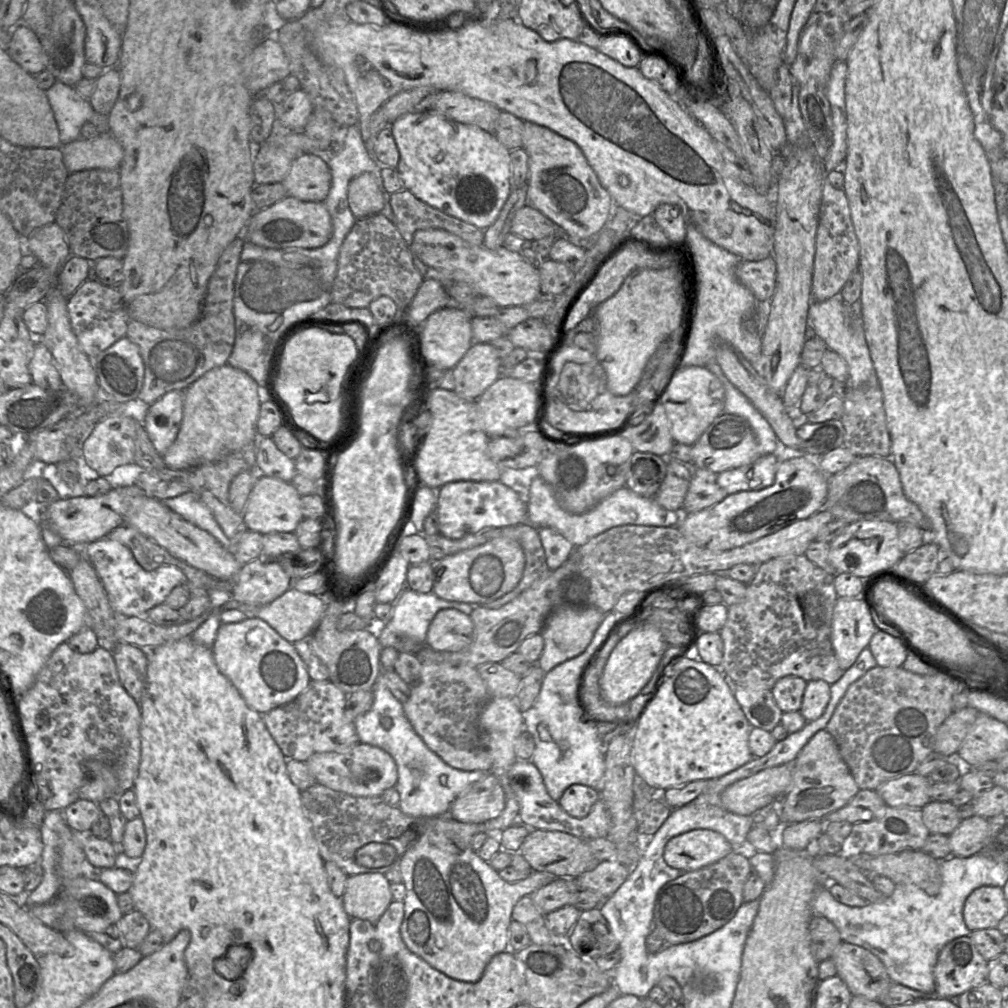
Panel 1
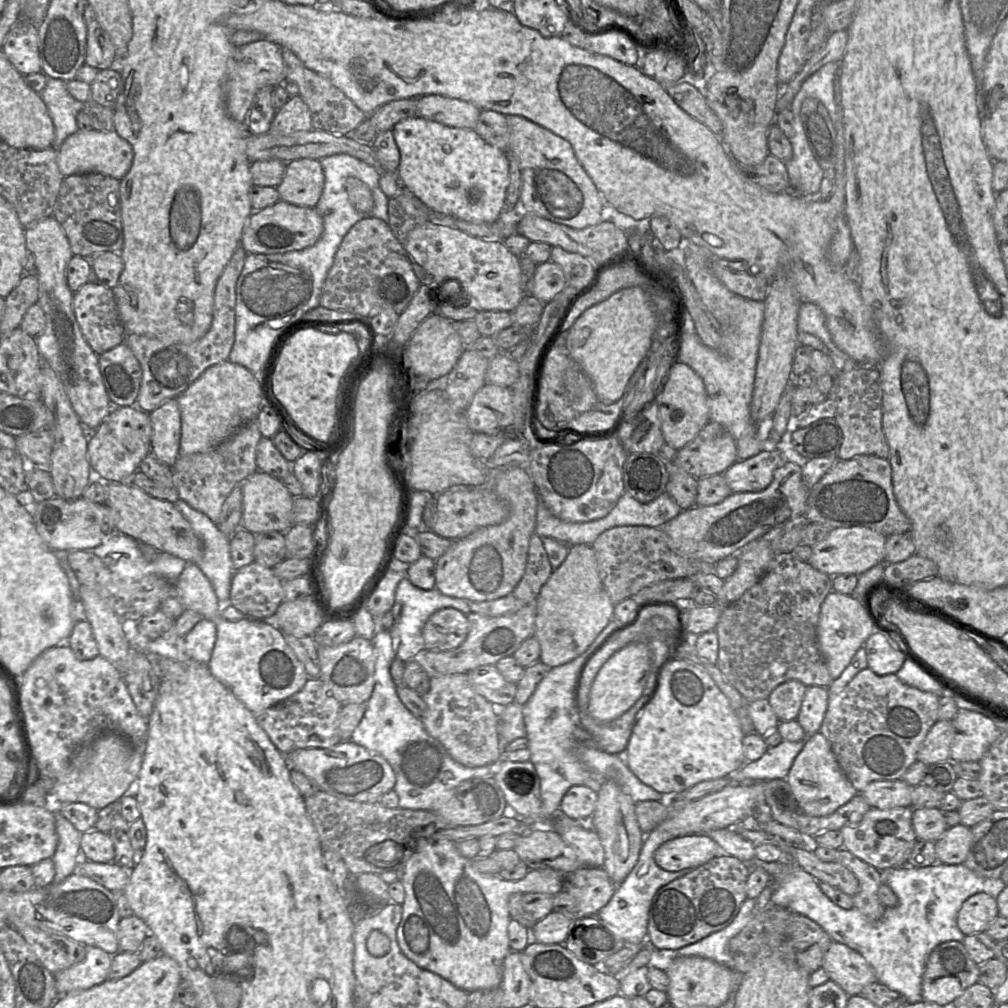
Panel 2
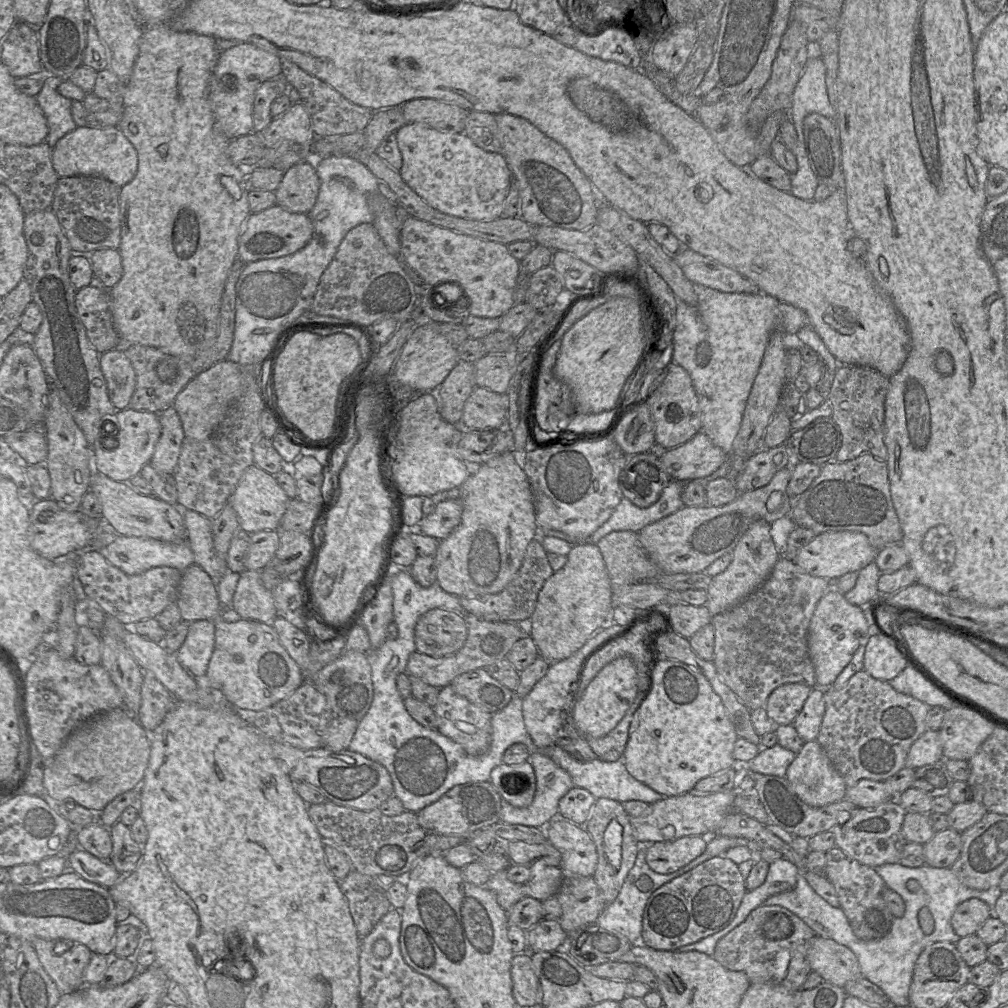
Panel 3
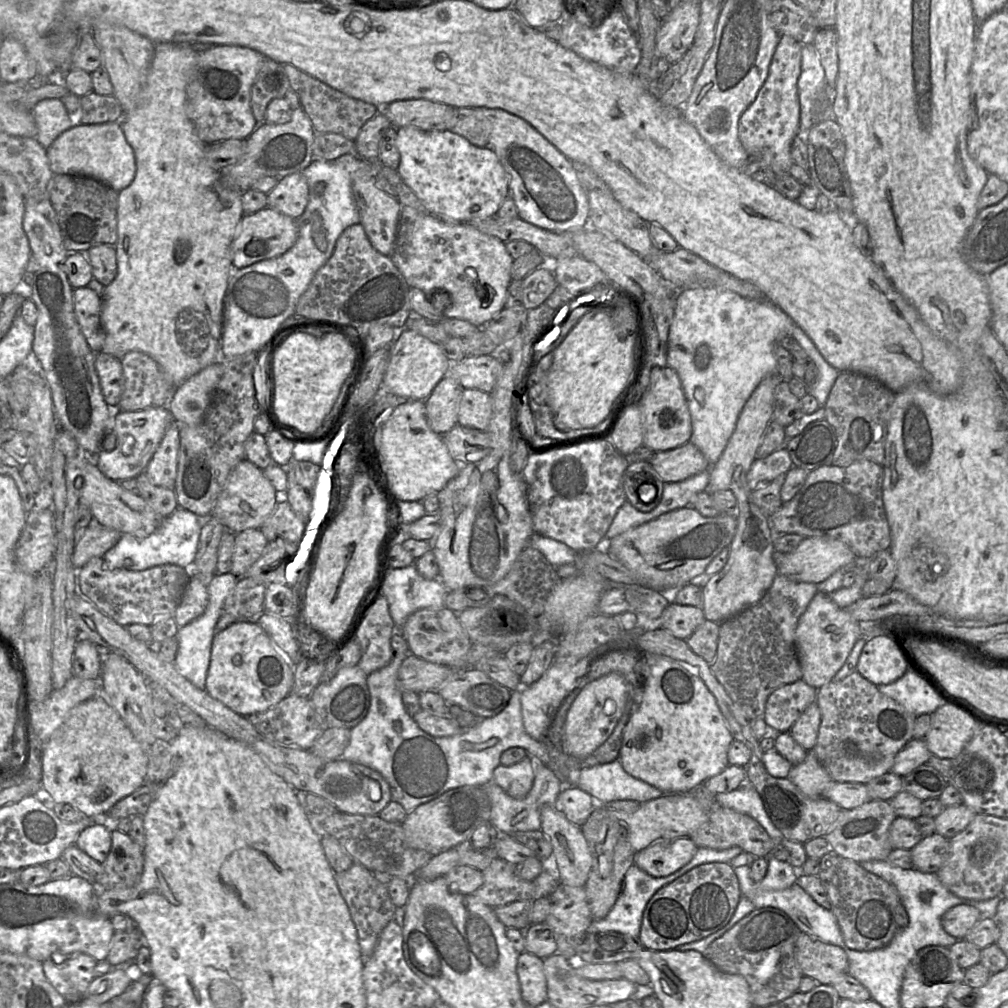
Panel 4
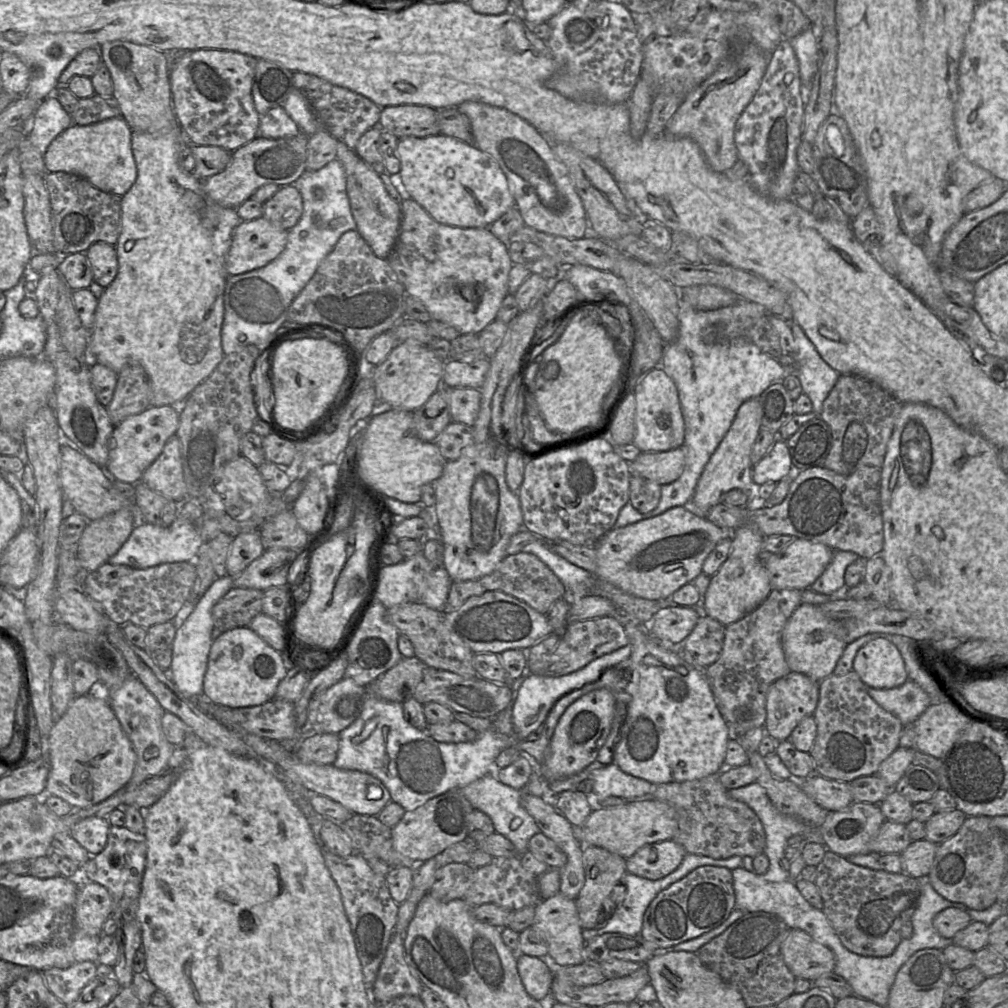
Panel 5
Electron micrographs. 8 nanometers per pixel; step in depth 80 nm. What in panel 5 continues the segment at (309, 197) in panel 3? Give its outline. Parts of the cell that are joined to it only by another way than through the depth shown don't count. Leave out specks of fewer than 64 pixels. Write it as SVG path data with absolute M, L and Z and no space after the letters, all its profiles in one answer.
M292 184L281 186L263 204L263 216L284 230L289 230L298 222L302 211L302 196Z

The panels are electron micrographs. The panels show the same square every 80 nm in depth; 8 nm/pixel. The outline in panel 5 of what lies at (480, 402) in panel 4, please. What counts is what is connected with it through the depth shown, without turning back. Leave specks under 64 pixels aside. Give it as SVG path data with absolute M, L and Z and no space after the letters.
M475 388L448 389L448 404L454 422L473 426L480 409L481 392Z

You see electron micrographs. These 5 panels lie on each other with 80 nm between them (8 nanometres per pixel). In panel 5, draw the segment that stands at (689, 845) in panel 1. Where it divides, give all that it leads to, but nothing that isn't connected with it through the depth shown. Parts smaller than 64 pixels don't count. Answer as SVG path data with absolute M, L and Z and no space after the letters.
M673 840L648 844L626 859L626 872L659 880L675 871L686 854L685 849Z

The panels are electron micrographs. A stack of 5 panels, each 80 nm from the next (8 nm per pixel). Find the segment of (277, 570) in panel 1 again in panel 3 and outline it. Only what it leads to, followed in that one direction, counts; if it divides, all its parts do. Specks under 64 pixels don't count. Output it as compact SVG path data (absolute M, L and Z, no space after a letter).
M245 569L240 573L231 607L242 619L261 623L271 623L278 616L272 591L264 587L261 571L256 570Z

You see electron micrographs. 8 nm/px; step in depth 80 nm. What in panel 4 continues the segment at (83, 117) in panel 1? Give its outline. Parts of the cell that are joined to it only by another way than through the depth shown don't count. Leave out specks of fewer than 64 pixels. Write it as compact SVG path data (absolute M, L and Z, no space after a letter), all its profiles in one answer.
M44 99L39 101L32 110L37 127L35 139L45 148L63 132L74 126L61 99Z

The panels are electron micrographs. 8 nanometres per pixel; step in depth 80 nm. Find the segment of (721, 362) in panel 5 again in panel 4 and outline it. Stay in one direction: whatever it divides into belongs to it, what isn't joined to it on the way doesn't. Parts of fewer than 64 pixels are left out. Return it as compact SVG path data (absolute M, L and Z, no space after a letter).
M688 286L676 290L666 365L679 376L691 416L690 442L706 457L708 468L683 481L664 483L662 498L650 512L640 512L626 500L618 509L604 543L662 514L689 506L695 495L706 490L710 472L733 434L746 401L765 377L778 373L775 345L783 337L791 335L796 325L768 299L748 299L716 287Z

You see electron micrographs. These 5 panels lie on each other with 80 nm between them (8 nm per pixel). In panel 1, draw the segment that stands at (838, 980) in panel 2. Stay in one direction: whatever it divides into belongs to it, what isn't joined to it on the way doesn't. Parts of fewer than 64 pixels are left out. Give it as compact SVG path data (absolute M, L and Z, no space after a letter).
M841 942L830 958L852 996L878 1001L892 984L882 962L860 946Z

